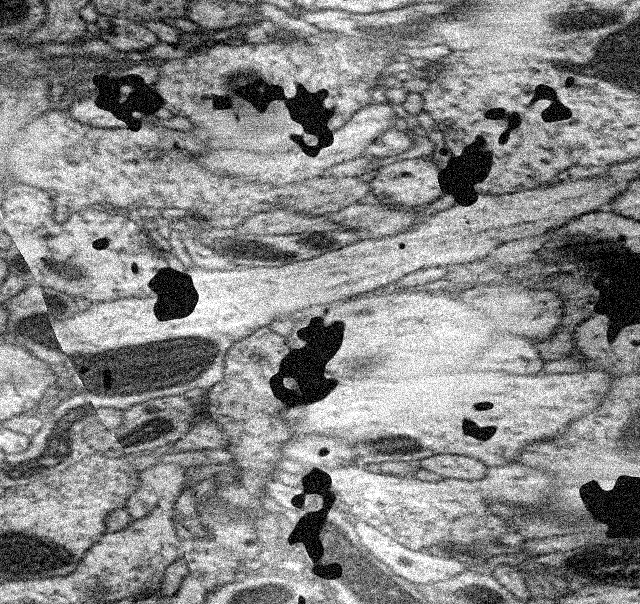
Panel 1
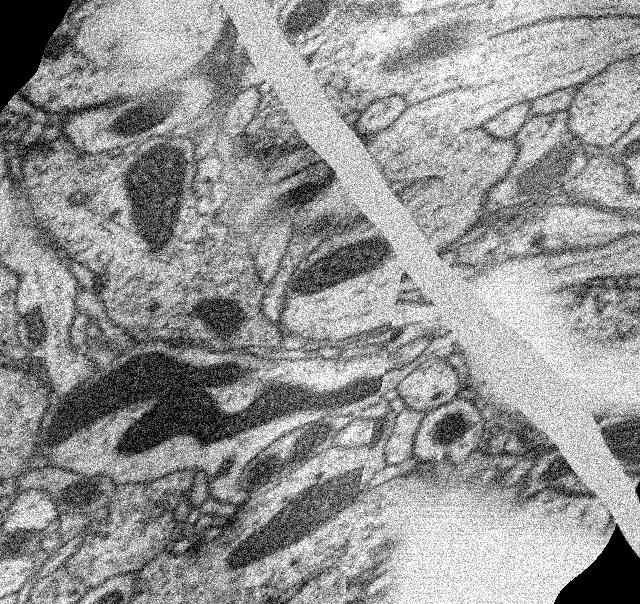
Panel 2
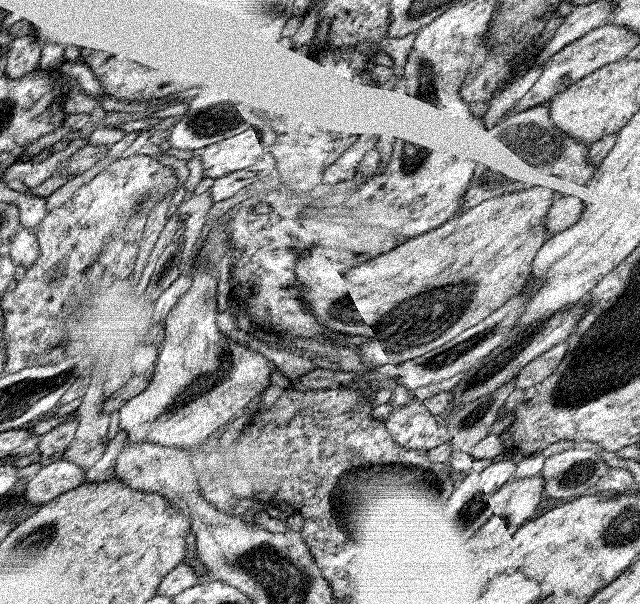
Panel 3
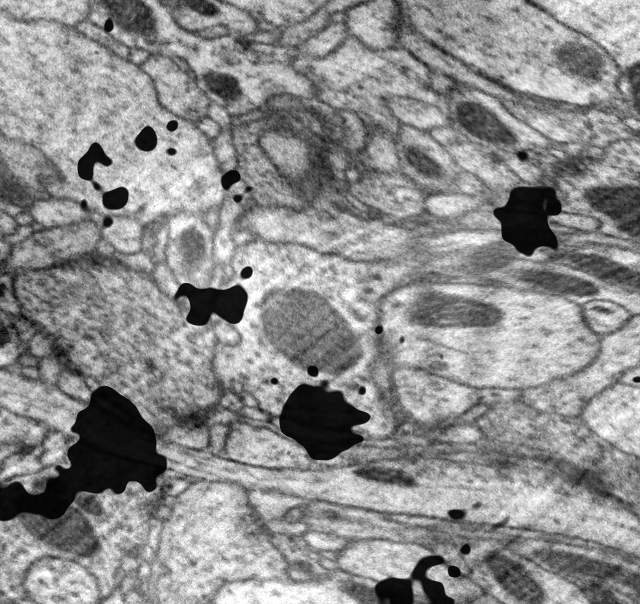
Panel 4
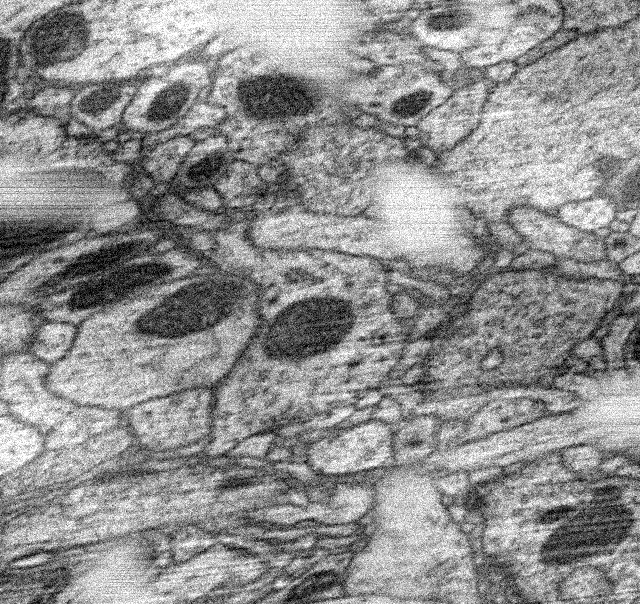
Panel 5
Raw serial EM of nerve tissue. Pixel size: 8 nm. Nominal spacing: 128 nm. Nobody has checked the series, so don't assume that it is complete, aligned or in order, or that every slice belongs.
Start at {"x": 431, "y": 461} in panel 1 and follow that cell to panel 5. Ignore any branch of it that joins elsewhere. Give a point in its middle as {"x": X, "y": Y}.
{"x": 106, "y": 220}

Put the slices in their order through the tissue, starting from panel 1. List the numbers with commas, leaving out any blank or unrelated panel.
1, 2, 3, 5, 4

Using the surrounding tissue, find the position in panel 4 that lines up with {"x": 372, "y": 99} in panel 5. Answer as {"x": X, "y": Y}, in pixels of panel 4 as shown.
{"x": 254, "y": 83}

